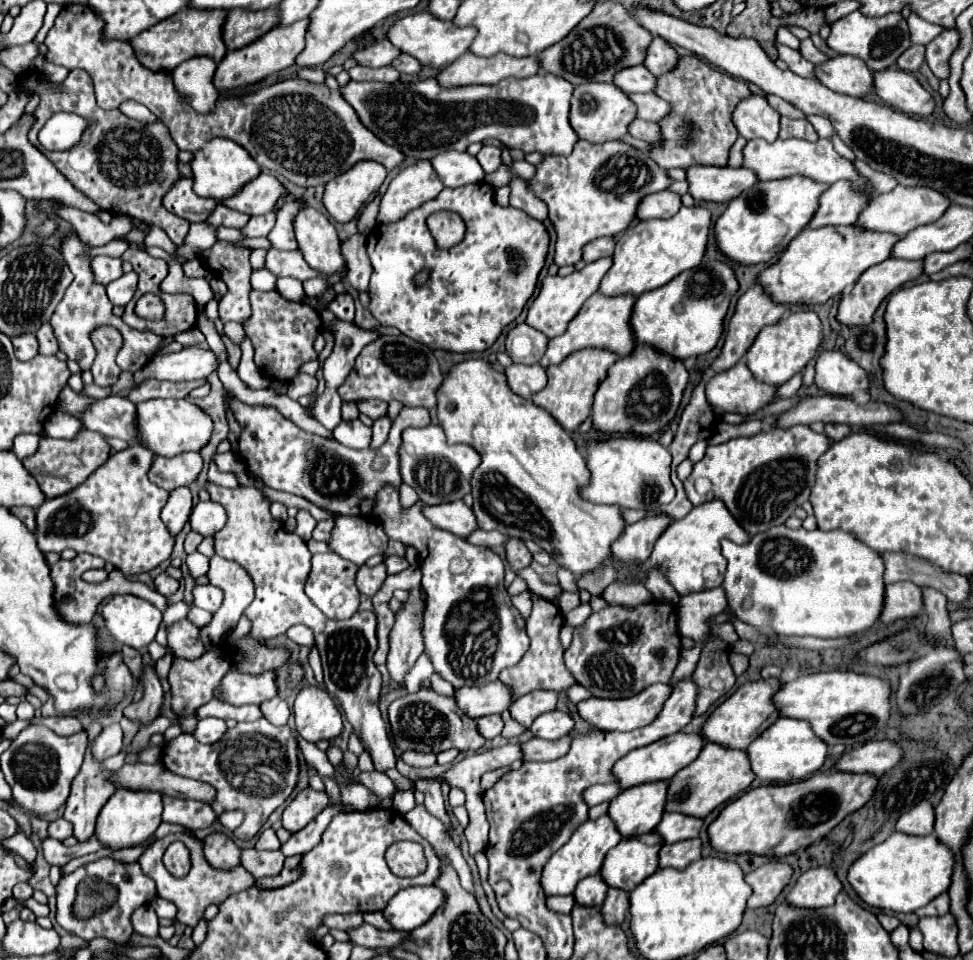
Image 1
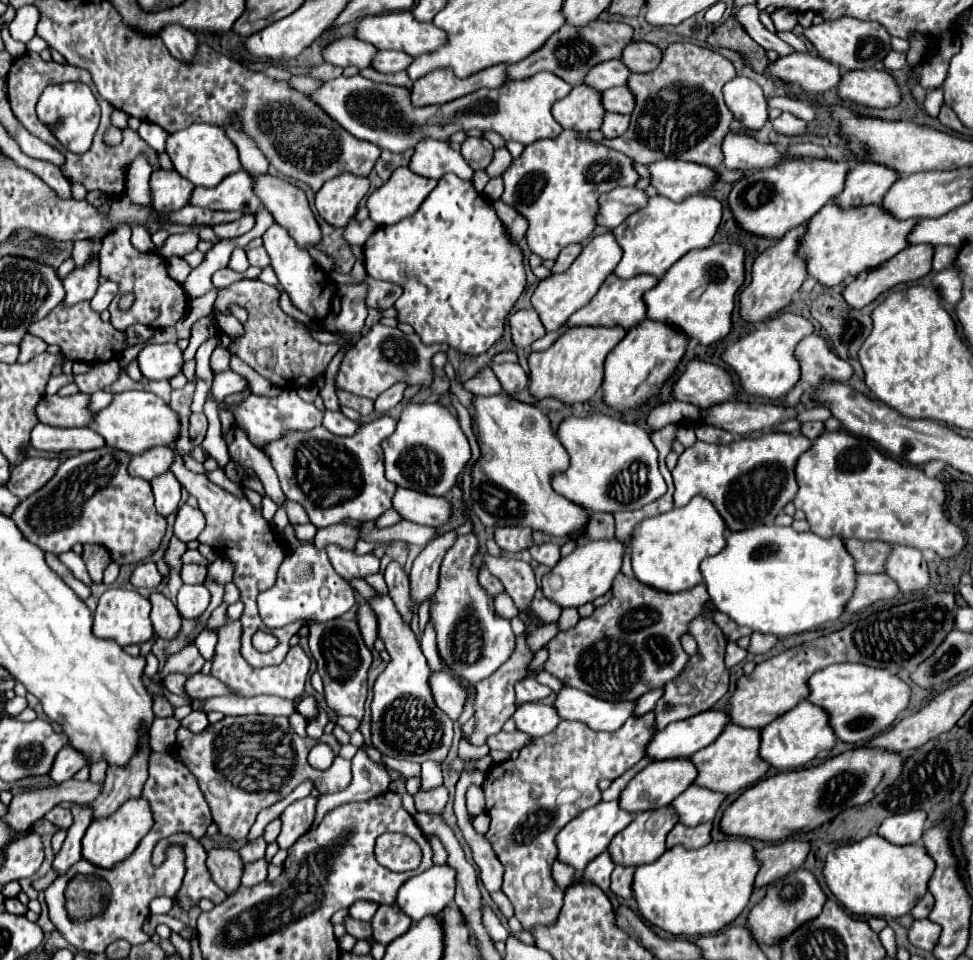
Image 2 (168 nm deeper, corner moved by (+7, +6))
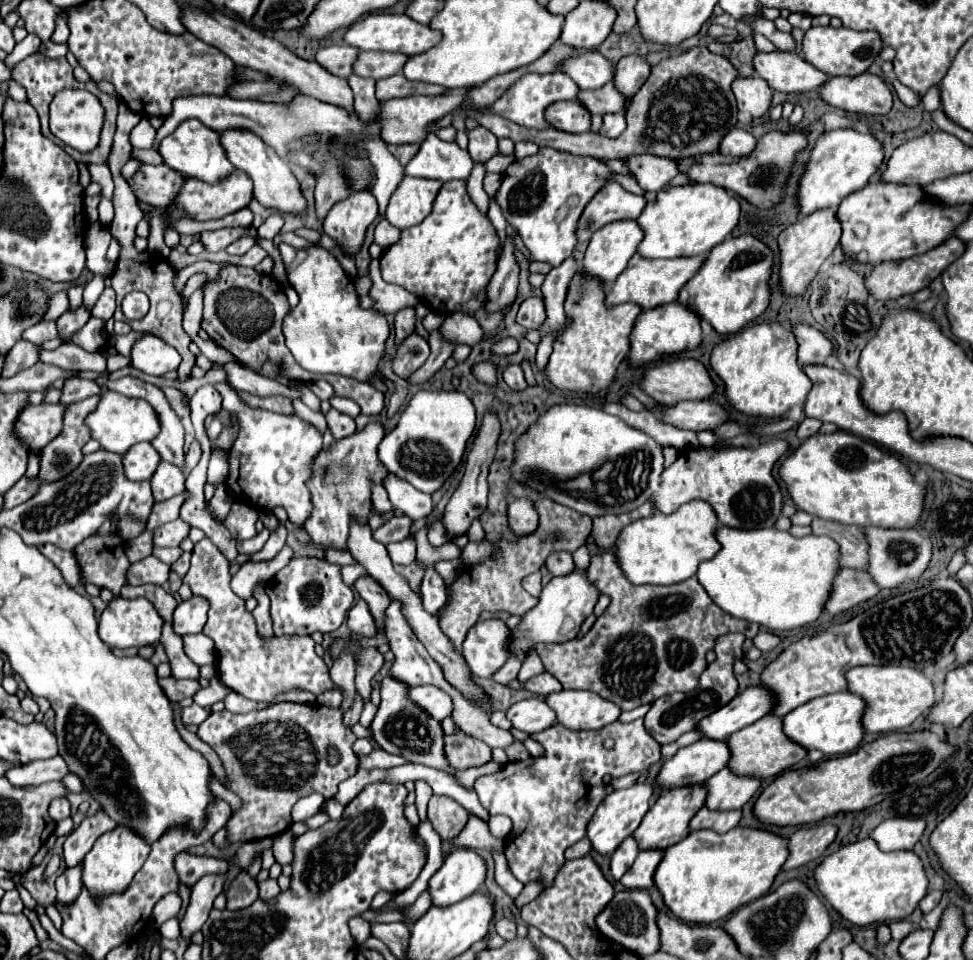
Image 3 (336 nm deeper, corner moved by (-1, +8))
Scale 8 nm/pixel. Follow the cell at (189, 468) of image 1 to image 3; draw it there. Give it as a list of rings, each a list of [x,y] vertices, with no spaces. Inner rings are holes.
[[[141,442],[135,444],[133,448],[129,448],[129,452],[123,456],[123,468],[125,468],[125,476],[133,482],[141,482],[141,480],[151,480],[153,472],[157,470],[157,464],[161,462],[159,452],[149,444],[149,442]]]

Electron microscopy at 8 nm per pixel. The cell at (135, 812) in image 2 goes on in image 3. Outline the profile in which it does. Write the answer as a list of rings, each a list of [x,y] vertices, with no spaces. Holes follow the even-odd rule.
[[[117,826],[115,830],[101,836],[101,840],[97,840],[97,844],[93,844],[93,848],[87,852],[87,856],[81,864],[81,868],[83,868],[81,882],[95,900],[111,896],[111,894],[121,894],[131,884],[133,876],[145,862],[147,854],[149,854],[149,846],[145,844],[145,840],[141,840],[141,836],[133,836],[133,832],[129,832],[129,828]]]

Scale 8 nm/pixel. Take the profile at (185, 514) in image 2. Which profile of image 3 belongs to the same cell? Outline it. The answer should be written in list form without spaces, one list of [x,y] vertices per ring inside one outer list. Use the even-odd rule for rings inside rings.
[[[173,520],[169,524],[163,524],[153,530],[153,546],[155,548],[171,548],[179,546],[183,538],[189,536],[191,526],[185,524],[183,520]]]

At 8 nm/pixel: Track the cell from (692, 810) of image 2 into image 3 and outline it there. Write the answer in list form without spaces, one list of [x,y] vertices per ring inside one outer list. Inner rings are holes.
[[[729,768],[717,772],[715,776],[711,776],[705,786],[707,786],[707,808],[721,808],[721,810],[735,810],[741,808],[743,804],[747,804],[753,794],[759,790],[761,786],[761,778],[757,776],[741,776],[731,772]]]

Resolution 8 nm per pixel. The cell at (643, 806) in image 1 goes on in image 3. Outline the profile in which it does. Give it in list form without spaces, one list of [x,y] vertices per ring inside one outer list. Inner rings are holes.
[[[703,738],[691,746],[681,748],[671,760],[667,760],[657,776],[657,784],[663,790],[703,784],[713,774],[727,768],[729,760],[731,750],[725,740]]]

